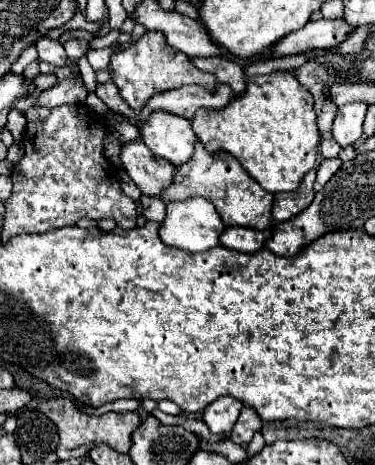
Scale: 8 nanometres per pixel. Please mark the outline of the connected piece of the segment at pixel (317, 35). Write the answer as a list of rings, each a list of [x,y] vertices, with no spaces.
[[[321,18],[317,22],[309,22],[305,24],[305,28],[285,36],[285,40],[281,40],[281,44],[277,44],[277,48],[273,48],[275,56],[287,56],[287,54],[301,54],[301,52],[309,52],[313,48],[333,48],[341,42],[345,42],[355,28],[351,28],[345,18],[335,18],[335,20],[327,20]]]

